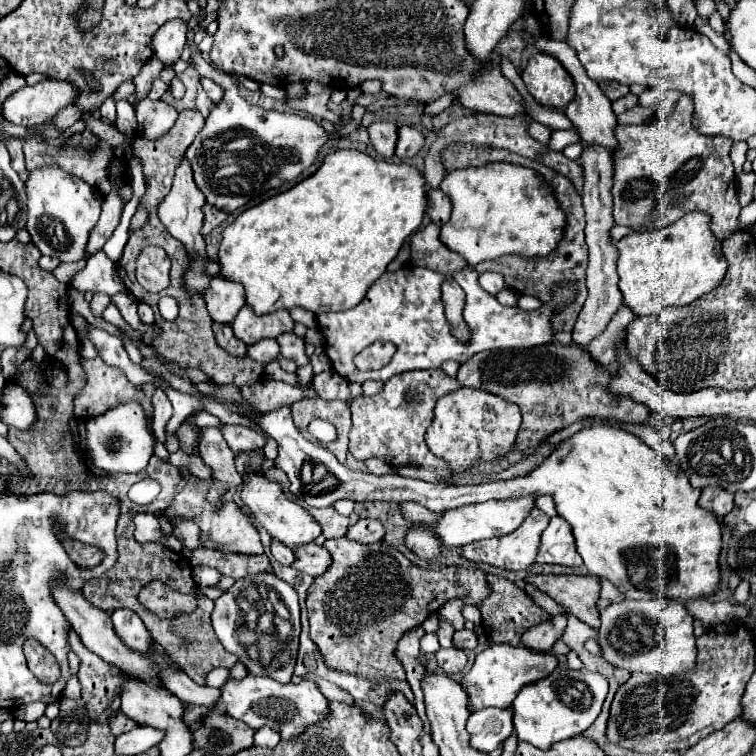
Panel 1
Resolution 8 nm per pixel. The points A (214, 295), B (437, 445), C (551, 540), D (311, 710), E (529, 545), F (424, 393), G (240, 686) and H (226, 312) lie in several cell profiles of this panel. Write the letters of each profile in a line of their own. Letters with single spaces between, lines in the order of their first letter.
A H
B
C
D G
E
F

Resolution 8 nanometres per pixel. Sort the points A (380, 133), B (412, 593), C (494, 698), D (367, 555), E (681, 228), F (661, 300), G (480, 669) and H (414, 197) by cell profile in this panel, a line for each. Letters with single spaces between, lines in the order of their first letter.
A
B D
C G
E F
H

